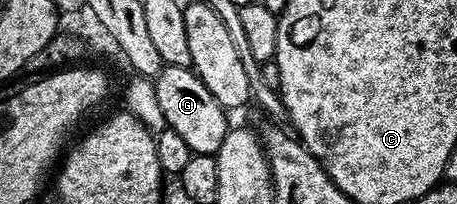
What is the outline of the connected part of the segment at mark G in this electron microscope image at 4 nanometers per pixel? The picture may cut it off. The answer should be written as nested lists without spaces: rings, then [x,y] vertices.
[[[166,64],[157,77],[153,79],[156,90],[156,101],[164,112],[164,120],[169,129],[182,137],[184,144],[195,154],[217,155],[220,144],[224,144],[224,136],[228,129],[227,111],[204,88],[204,84],[190,66],[172,66]]]

